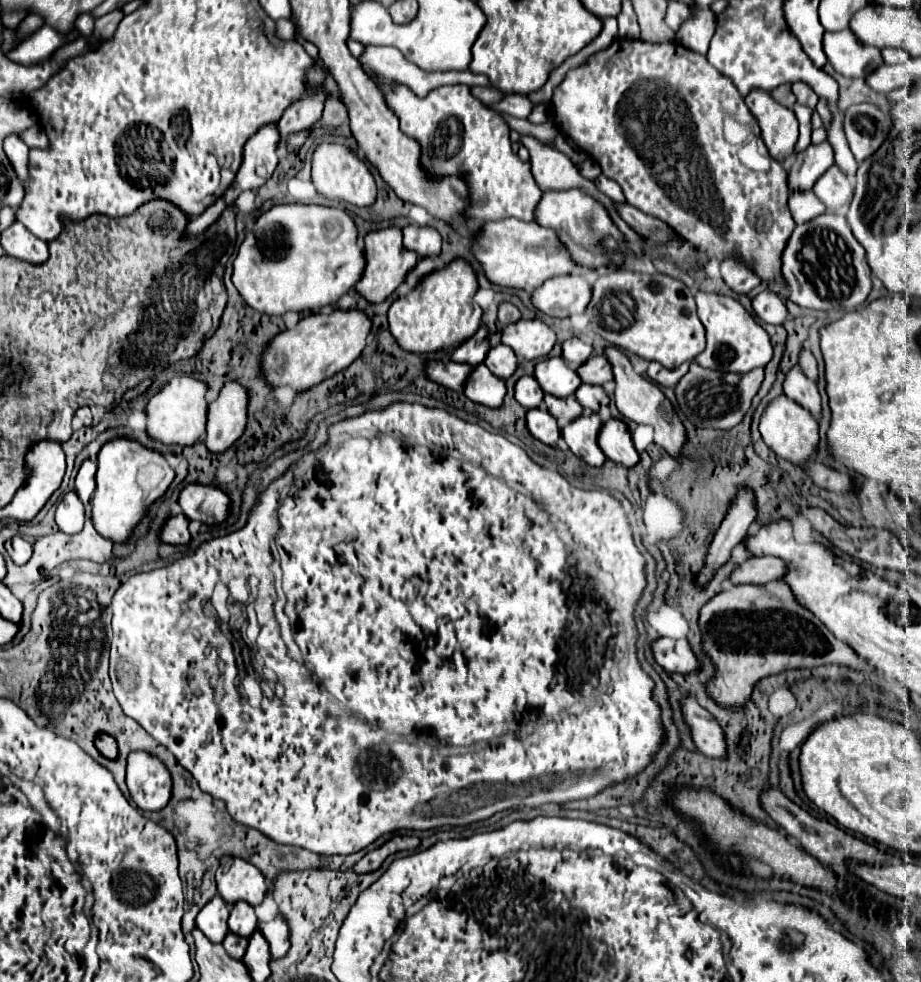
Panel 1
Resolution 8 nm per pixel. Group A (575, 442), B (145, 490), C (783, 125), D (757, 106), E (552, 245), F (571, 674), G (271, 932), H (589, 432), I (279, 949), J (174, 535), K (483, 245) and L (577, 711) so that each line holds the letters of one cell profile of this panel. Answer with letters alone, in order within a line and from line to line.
A H
B
C D
E K
F L
G I
J

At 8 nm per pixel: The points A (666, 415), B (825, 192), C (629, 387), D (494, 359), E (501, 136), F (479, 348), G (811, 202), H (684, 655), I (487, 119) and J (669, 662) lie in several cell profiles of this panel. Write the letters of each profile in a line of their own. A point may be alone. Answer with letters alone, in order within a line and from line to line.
A C
B
D
E I
F
G
H J

